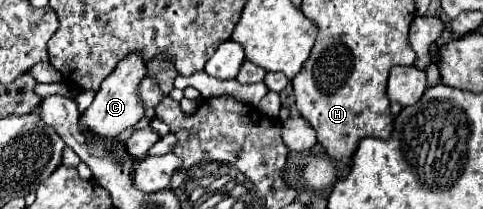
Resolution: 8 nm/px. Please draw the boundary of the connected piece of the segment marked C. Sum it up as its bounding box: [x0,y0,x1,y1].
[79,52,147,138]

